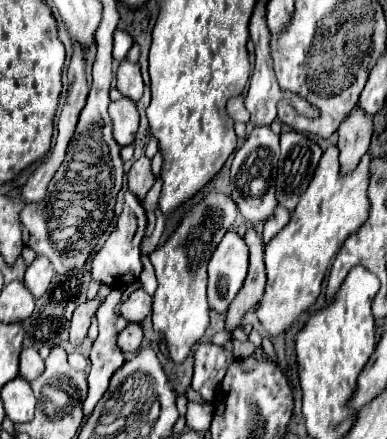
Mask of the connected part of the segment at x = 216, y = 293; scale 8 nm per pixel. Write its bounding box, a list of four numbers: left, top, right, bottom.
[208,230,248,310]

